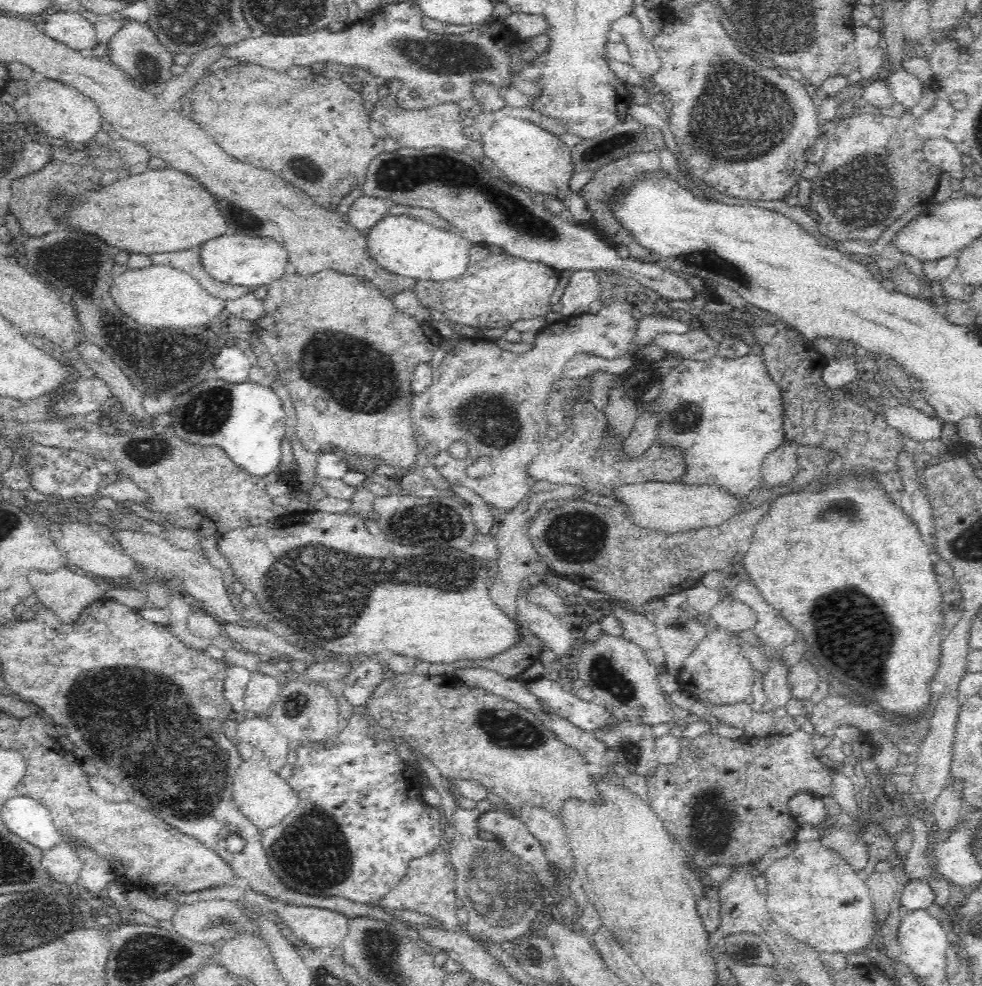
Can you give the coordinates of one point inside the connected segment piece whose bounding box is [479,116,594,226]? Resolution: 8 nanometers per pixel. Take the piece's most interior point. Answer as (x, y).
(529, 156)

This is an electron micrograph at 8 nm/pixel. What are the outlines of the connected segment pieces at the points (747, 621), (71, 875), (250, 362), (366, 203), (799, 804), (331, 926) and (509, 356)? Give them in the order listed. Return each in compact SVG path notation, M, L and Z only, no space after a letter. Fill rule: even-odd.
M726 594L709 615L710 621L720 628L733 631L750 630L758 623L758 614L741 600L732 599Z
M61 843L56 847L43 851L42 867L45 867L48 870L50 877L52 877L53 880L56 880L56 882L74 885L79 881L83 865L78 853L68 843Z
M223 347L214 360L216 378L225 379L226 382L238 383L248 380L250 369L256 364L251 353L244 348Z
M357 198L351 205L345 219L358 231L369 230L388 214L389 201L383 198Z
M802 792L790 798L789 810L793 821L799 826L804 824L818 825L824 822L827 809L821 796L814 793Z
M283 904L278 913L288 932L314 947L340 945L349 933L350 918L336 911Z
M622 300L595 314L565 318L553 316L546 328L536 334L533 348L528 352L514 354L493 341L475 340L464 343L460 350L446 353L433 372L432 386L427 392L414 395L411 417L417 430L421 430L419 452L435 442L441 451L434 465L450 486L469 487L485 503L497 509L513 509L525 499L537 481L530 476L529 465L543 446L539 437L554 435L548 422L547 404L554 390L553 383L561 379L564 366L576 354L593 352L606 360L631 357L627 347L636 337L638 322L632 317L633 305L631 300ZM482 394L488 398L496 394L496 404L484 406ZM456 440L465 442L469 448L464 459L451 458L447 453ZM480 457L486 457L494 468L500 468L500 472L508 472L508 478L490 474L471 480L466 475L466 468L476 464Z

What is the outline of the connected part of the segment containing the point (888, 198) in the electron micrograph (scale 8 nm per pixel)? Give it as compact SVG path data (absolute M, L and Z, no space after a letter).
M910 110L899 117L851 114L843 117L829 133L829 142L823 160L818 164L819 172L811 182L811 196L808 211L817 219L819 232L832 236L832 240L878 240L882 232L894 224L916 204L926 204L936 194L941 170L932 167L925 159L925 142L916 135L916 118Z

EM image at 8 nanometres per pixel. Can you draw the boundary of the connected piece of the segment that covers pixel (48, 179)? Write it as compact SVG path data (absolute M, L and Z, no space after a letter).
M56 143L52 145L53 158L46 166L43 166L36 172L15 178L11 182L11 188L14 191L14 212L11 212L22 224L24 234L33 237L46 235L46 232L52 232L58 222L54 222L54 218L50 218L50 210L38 210L40 206L46 204L46 194L50 194L50 190L62 190L58 188L58 184L64 184L70 194L78 194L78 190L92 190L98 186L101 176L105 173L101 168L97 168L93 164L93 156L87 154L87 150L73 151L66 146L66 143Z

